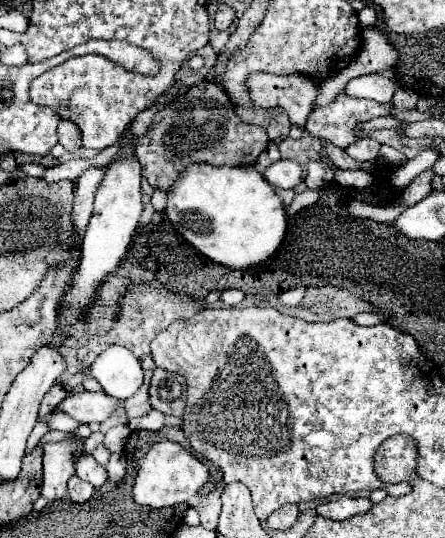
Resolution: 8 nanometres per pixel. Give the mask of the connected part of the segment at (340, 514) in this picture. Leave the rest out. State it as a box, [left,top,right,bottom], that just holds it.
[316,498,372,520]

